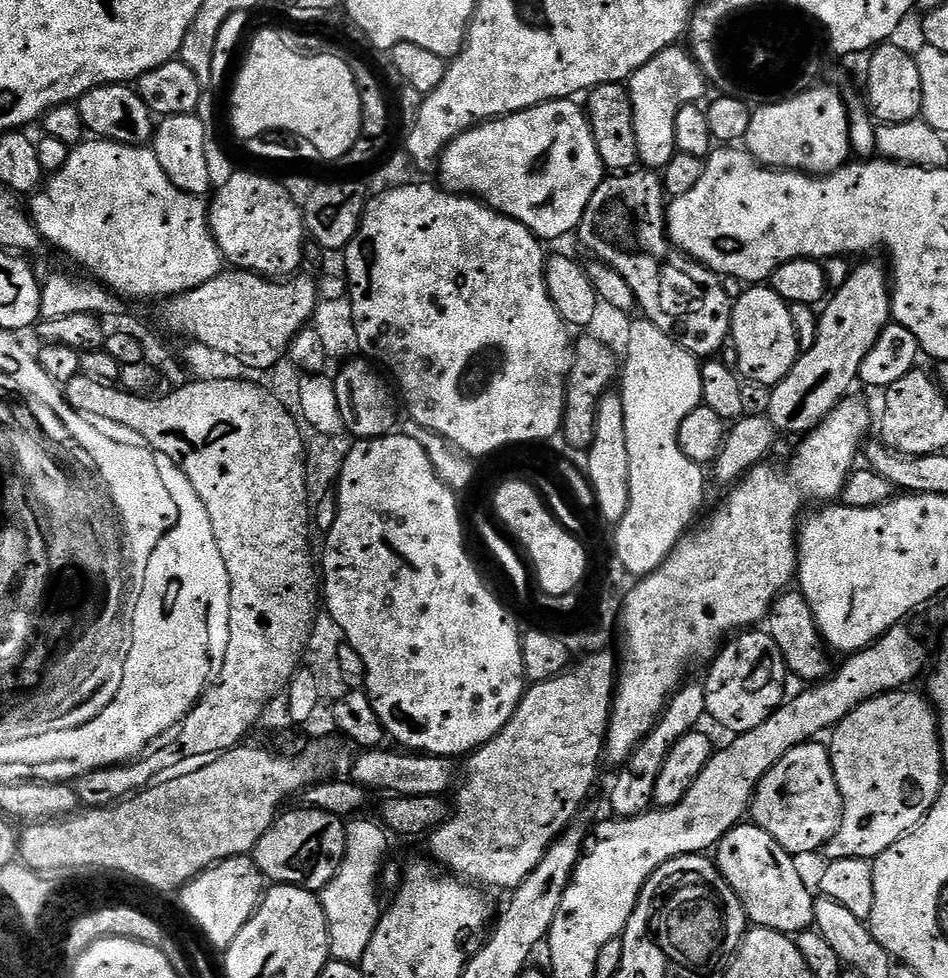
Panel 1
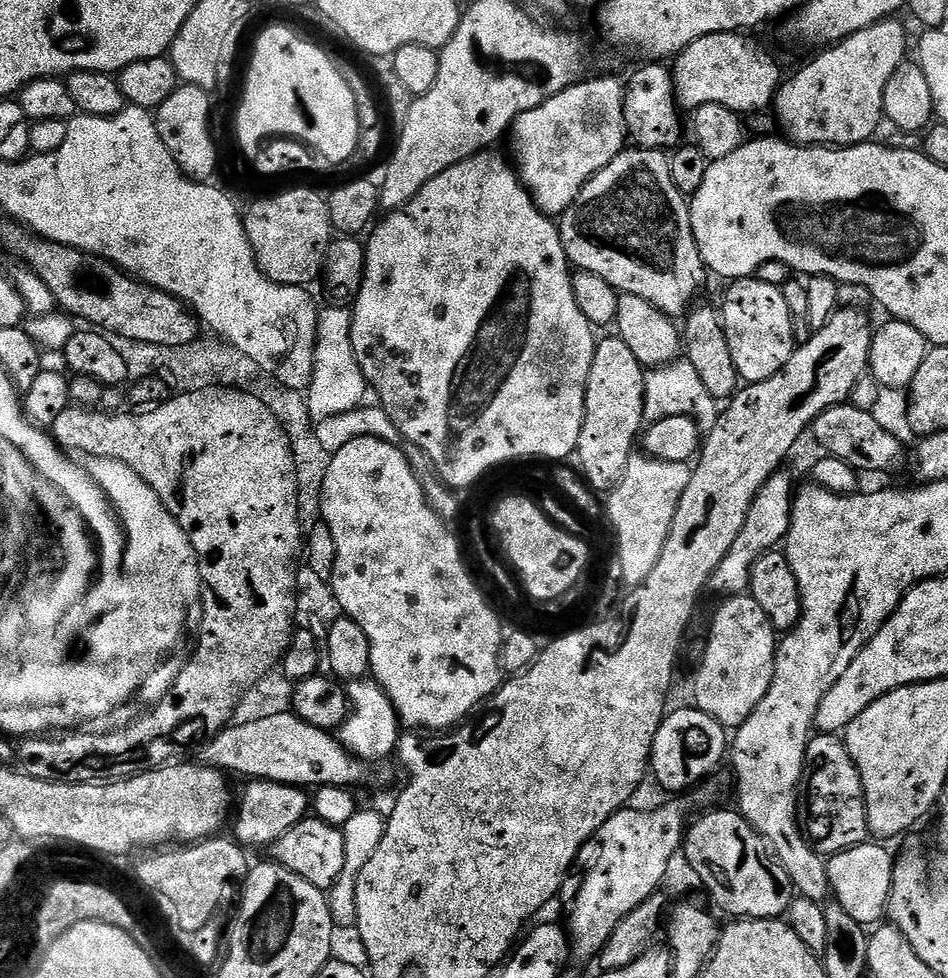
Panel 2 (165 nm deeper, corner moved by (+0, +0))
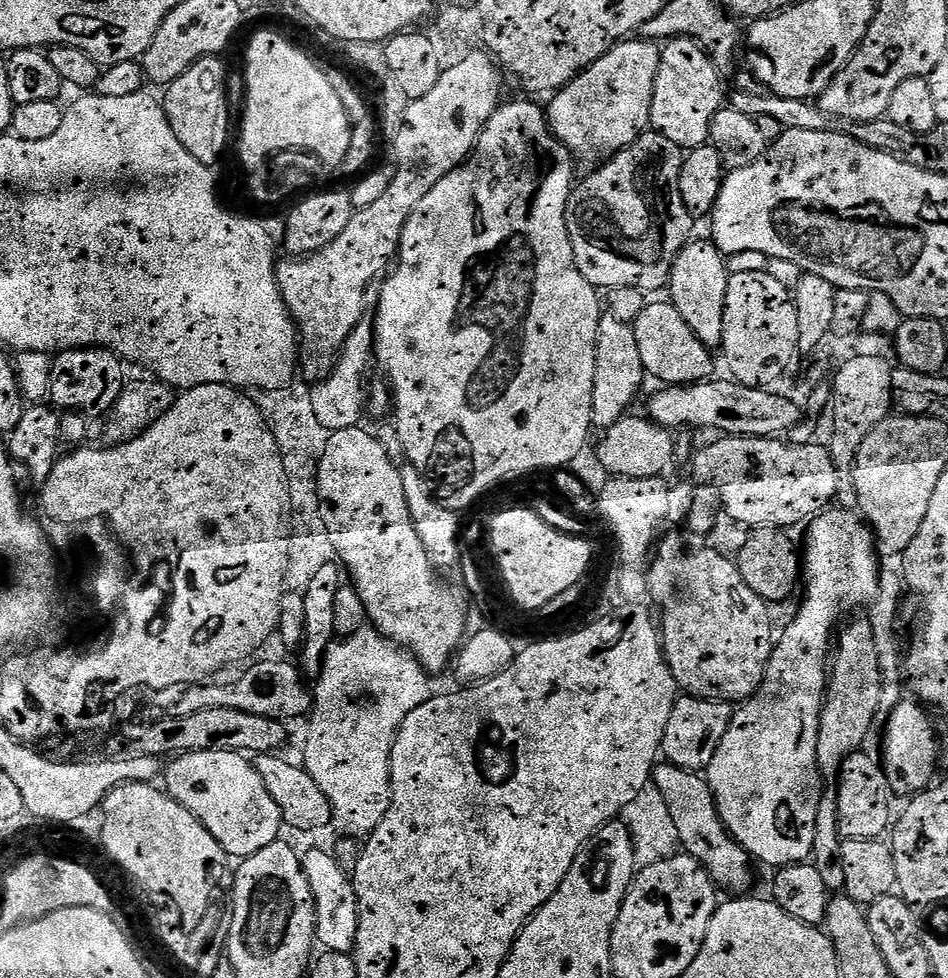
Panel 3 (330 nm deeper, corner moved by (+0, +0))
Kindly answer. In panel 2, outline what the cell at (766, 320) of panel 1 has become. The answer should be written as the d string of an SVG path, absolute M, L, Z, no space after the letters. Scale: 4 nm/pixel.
M745 278L729 283L727 287L722 319L726 342L730 342L730 358L734 358L736 373L745 385L761 384L774 378L774 374L790 362L798 347L792 337L790 306L786 306L783 287L775 284Z

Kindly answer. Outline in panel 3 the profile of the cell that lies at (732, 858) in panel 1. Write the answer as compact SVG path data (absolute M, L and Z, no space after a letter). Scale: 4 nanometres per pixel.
M667 762L657 763L654 769L654 783L662 792L674 823L678 828L680 847L693 856L710 874L717 889L724 888L728 894L744 894L752 884L754 861L747 850L733 840L716 809L712 788L703 775L687 772Z

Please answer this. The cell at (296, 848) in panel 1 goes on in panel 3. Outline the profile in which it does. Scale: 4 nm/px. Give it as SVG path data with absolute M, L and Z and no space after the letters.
M312 848L302 856L304 873L310 882L312 897L316 903L316 939L330 952L351 953L356 946L358 934L358 902L352 878L344 867L336 861L331 851L323 852L320 848Z

